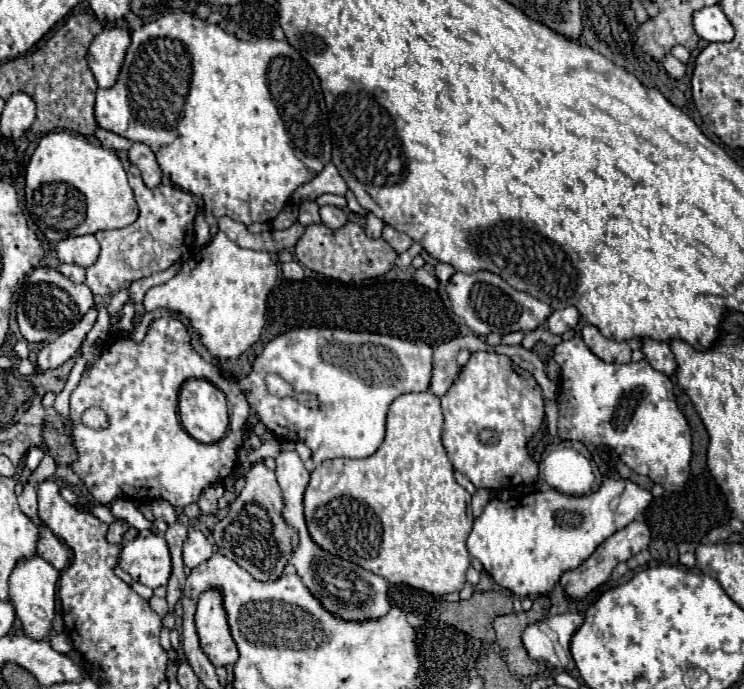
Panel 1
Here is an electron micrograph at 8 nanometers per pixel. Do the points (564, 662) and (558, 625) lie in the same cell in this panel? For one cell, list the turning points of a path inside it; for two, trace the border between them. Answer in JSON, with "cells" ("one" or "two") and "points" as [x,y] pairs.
{"cells":"one","points":[[565,651]]}

